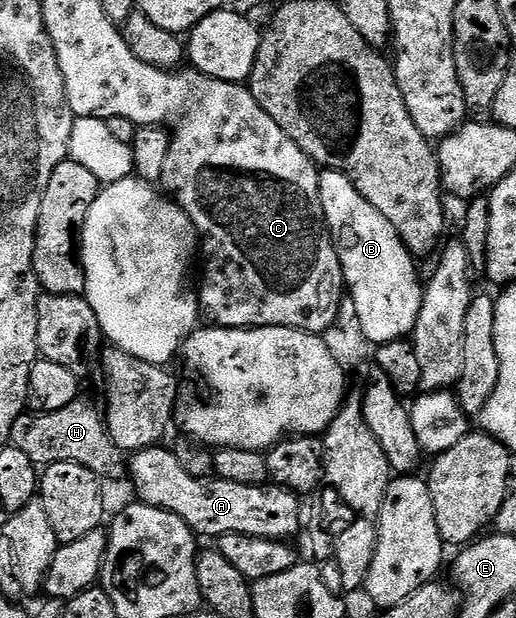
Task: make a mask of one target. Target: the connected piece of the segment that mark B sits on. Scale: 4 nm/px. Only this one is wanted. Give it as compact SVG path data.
M326 170L319 175L318 181L326 224L332 233L334 248L338 251L342 263L342 279L348 289L348 296L356 306L358 327L364 330L364 334L374 346L407 339L420 318L424 295L424 280L423 277L418 277L418 268L414 265L417 264L415 257L407 250L396 226L392 226L392 222L388 222L388 218L384 218L384 214L380 214L380 210L376 210L376 206L372 206L372 202L368 202L364 194L360 194L360 190L356 190L354 183L345 174Z

